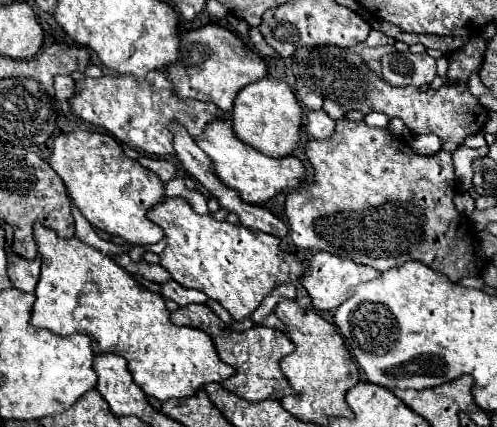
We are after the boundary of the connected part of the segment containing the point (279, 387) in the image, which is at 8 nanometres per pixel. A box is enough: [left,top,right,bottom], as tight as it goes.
[171,305,295,401]

